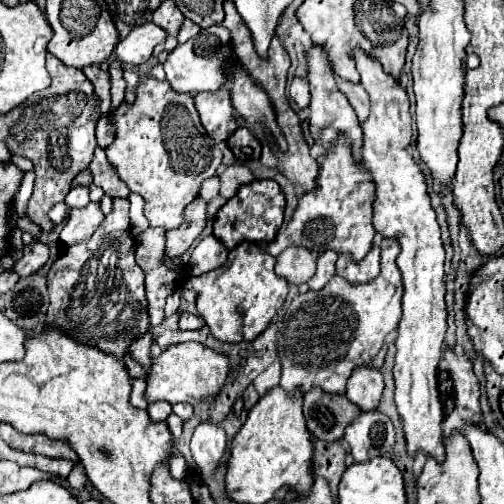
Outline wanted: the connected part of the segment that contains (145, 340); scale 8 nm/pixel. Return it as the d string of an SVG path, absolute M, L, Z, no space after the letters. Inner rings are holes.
M145 332L145 334L139 336L137 340L133 340L131 346L129 346L129 354L131 354L141 366L145 366L145 368L149 366L149 360L151 360L151 352L149 352L151 342L153 342L151 332Z

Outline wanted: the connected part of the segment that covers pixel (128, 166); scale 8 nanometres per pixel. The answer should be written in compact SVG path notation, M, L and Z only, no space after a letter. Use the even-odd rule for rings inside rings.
M141 78L137 86L137 100L133 106L127 106L125 102L115 110L113 116L115 122L115 140L105 150L111 164L117 168L121 180L129 186L131 192L137 192L145 200L145 218L149 220L149 226L155 228L177 228L181 224L181 212L183 208L193 202L199 194L201 182L215 176L223 152L217 148L215 140L205 132L205 128L199 122L199 114L193 104L191 94L179 94L175 92L167 82L159 82L155 78Z

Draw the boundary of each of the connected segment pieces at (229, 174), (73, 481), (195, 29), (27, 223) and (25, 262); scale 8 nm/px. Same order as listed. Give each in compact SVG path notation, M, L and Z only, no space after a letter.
M227 166L221 174L219 174L219 180L221 180L221 196L225 196L227 200L233 198L239 190L239 186L243 184L251 184L255 178L251 174L251 170L247 166Z
M77 464L77 466L73 468L73 472L69 474L67 482L69 482L71 490L79 490L79 492L85 490L85 468L83 468L83 464Z
M185 20L183 22L183 26L181 26L181 32L179 32L179 44L185 44L189 38L193 38L193 36L197 36L201 32L201 28L195 24L195 22L191 22L191 20Z
M21 217L18 220L17 226L23 230L23 232L29 232L31 233L33 240L38 241L38 236L41 233L41 228L35 224L34 222L31 222L29 218L27 217Z
M31 242L29 246L23 248L23 258L15 264L15 272L19 276L29 276L37 272L45 262L49 260L49 248L41 242Z

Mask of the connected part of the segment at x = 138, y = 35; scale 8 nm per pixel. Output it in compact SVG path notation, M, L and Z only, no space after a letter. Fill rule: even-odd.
M143 24L133 28L127 38L115 46L115 58L127 64L143 64L151 58L153 48L165 40L165 30L157 24Z

